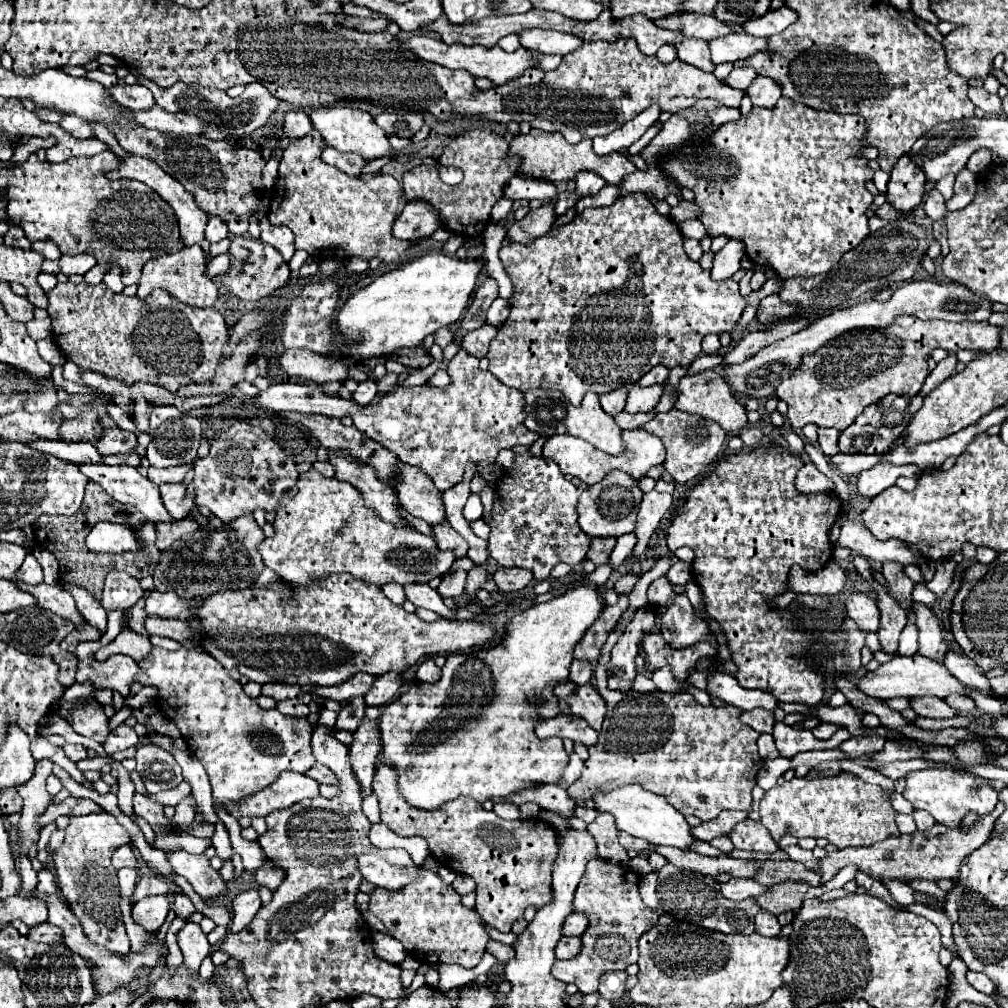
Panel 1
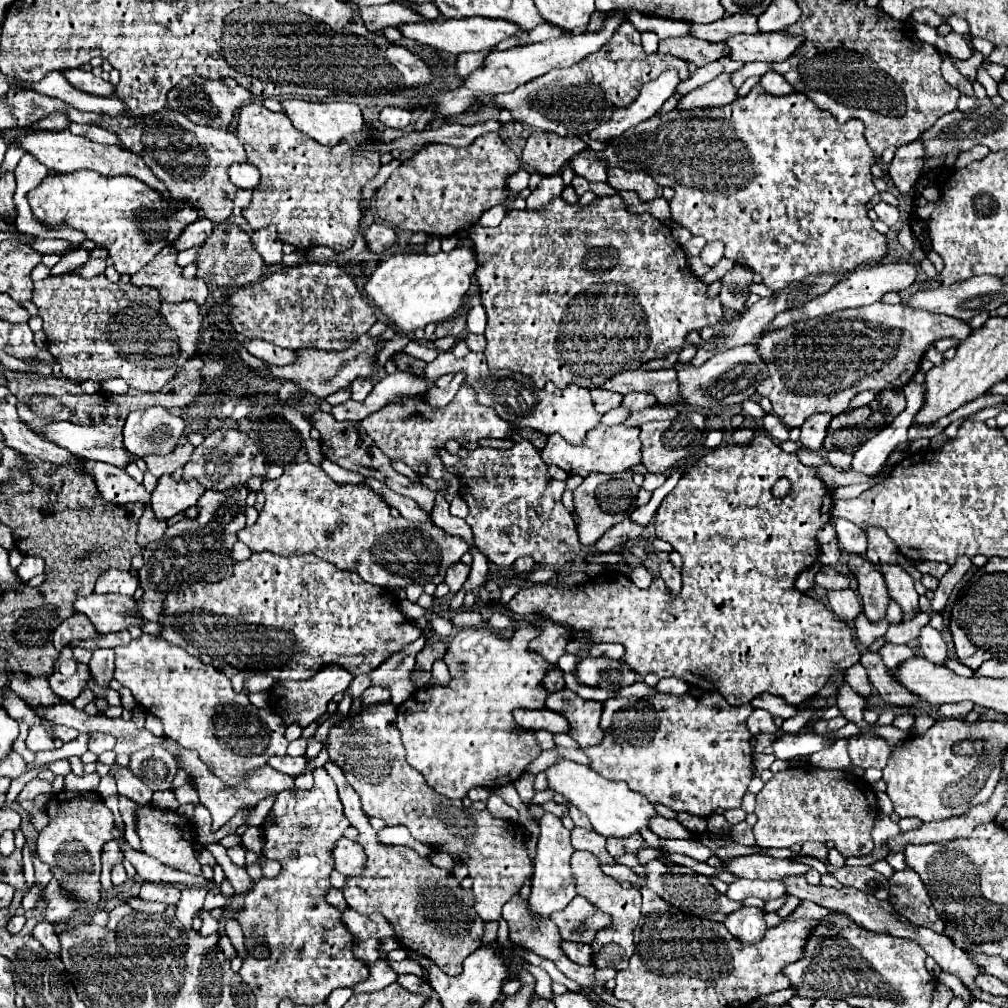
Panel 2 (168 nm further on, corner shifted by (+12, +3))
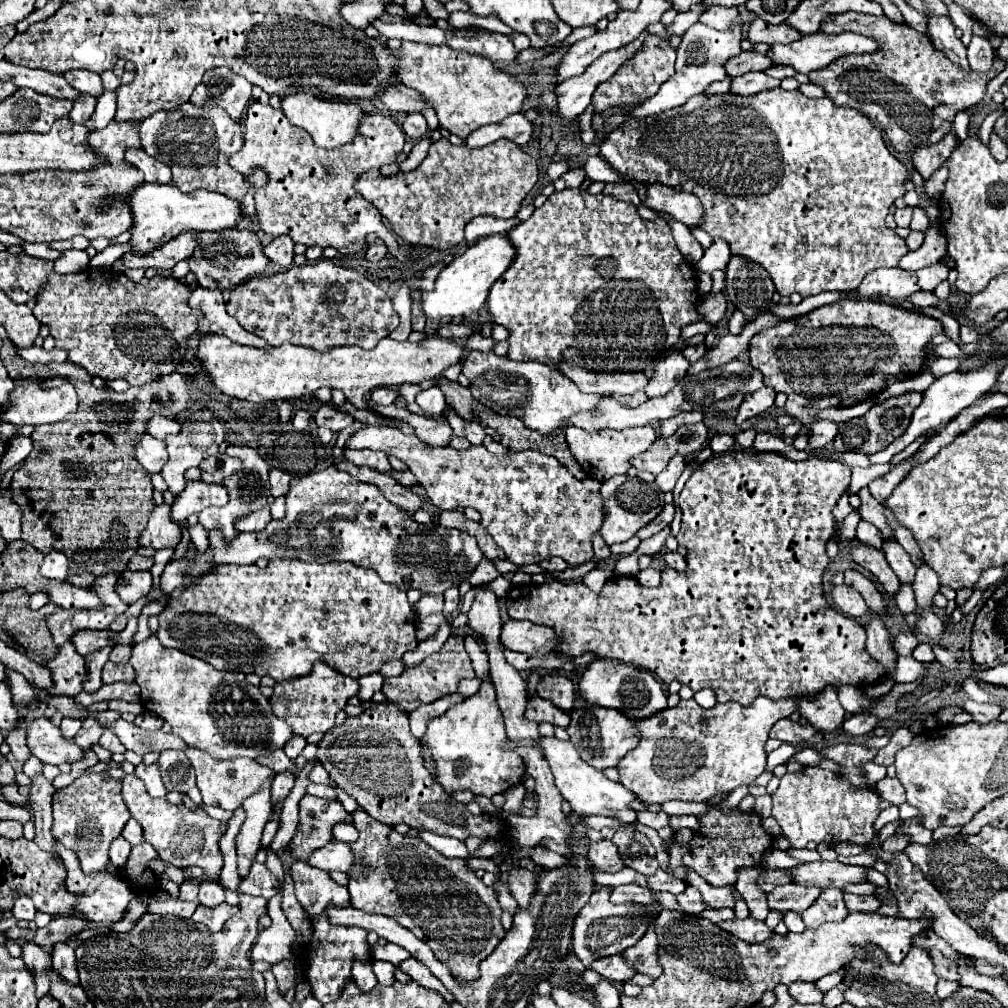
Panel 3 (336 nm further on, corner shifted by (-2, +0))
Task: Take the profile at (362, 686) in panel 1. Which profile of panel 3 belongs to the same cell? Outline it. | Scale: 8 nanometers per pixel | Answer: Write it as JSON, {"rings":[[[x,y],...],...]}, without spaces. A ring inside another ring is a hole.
{"rings":[[[316,661],[312,673],[308,677],[300,677],[296,681],[282,681],[274,685],[274,695],[270,697],[272,711],[276,717],[284,719],[296,735],[308,737],[316,731],[326,733],[328,729],[334,727],[336,713],[344,709],[348,699],[356,695],[360,689],[358,681],[346,675],[340,675],[336,671],[330,671],[324,661]],[[308,723],[308,725],[304,725]]]}

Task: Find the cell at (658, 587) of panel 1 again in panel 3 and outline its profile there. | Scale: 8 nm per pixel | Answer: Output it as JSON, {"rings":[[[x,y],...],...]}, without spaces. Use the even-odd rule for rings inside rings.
{"rings":[[[648,567],[648,569],[640,571],[640,573],[636,575],[636,579],[638,579],[642,585],[646,585],[646,587],[658,587],[658,585],[660,585],[660,571]]]}

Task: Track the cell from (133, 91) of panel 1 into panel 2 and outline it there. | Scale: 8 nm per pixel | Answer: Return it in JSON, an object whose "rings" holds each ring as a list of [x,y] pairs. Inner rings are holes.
{"rings":[[[66,70],[64,78],[78,90],[94,94],[94,96],[110,96],[114,94],[114,86],[110,82],[104,82],[102,78],[94,76],[92,72],[84,70]]]}

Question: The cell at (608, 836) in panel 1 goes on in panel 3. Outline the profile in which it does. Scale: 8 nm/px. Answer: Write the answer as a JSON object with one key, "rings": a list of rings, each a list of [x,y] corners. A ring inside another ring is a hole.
{"rings":[[[596,841],[588,845],[588,859],[594,867],[602,869],[602,871],[620,871],[624,867],[624,861],[616,849],[616,845],[612,841]]]}

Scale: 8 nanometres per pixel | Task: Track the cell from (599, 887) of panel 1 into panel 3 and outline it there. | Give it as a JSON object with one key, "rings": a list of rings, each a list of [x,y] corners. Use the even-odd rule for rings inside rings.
{"rings":[[[650,915],[650,917],[648,917],[648,929],[646,929],[644,937],[642,937],[636,945],[624,949],[624,951],[622,951],[622,957],[624,957],[624,961],[626,961],[628,965],[632,965],[638,973],[644,973],[644,975],[656,979],[656,977],[660,977],[662,969],[660,969],[658,957],[656,957],[658,945],[656,945],[656,935],[654,935],[654,925],[652,925],[652,921],[654,921],[654,919],[652,919],[652,915]]]}

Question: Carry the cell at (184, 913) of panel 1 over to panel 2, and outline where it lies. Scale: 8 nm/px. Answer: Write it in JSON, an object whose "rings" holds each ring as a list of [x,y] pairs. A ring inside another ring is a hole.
{"rings":[[[142,884],[138,896],[142,900],[162,902],[162,904],[176,904],[180,900],[180,890],[176,886],[166,884]]]}

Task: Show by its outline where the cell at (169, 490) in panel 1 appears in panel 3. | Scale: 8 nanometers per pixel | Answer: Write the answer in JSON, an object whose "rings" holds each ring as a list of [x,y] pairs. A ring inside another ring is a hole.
{"rings":[[[186,481],[186,489],[174,497],[170,517],[172,521],[180,523],[210,505],[226,505],[226,503],[228,503],[228,493],[224,485],[204,483],[204,481]]]}

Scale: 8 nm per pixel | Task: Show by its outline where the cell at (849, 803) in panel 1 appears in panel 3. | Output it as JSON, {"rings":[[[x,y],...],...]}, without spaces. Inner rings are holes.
{"rings":[[[802,767],[798,773],[786,773],[780,787],[772,793],[772,817],[780,823],[782,835],[790,847],[806,847],[806,843],[856,843],[868,845],[874,837],[874,821],[880,815],[878,793],[870,787],[854,787],[838,773],[820,767]]]}

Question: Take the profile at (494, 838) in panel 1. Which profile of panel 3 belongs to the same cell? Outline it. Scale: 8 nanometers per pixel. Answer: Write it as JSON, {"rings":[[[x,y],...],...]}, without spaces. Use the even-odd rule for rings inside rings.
{"rings":[[[384,701],[368,707],[362,715],[348,717],[342,725],[332,727],[318,743],[316,757],[338,787],[342,787],[360,807],[384,825],[406,823],[418,831],[456,837],[460,841],[478,837],[482,843],[508,843],[508,827],[502,817],[470,813],[464,803],[452,799],[430,775],[424,767],[422,745],[410,733],[408,713],[398,709],[394,703]]]}

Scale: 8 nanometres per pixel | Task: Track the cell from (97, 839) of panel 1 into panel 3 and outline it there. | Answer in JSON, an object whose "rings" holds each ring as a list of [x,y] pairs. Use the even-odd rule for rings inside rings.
{"rings":[[[92,773],[92,775],[78,777],[72,785],[58,789],[54,793],[52,835],[66,849],[76,851],[80,867],[86,875],[102,873],[108,869],[110,843],[116,837],[120,837],[122,827],[130,819],[130,811],[128,811],[124,799],[120,795],[120,787],[122,787],[120,781],[116,781],[116,779],[104,781],[100,777],[100,773]]]}

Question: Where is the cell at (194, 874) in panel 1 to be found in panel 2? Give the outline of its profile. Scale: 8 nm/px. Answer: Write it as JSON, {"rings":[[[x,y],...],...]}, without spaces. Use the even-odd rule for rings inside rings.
{"rings":[[[138,806],[136,812],[136,832],[142,840],[142,850],[160,860],[166,866],[190,872],[190,874],[202,874],[202,866],[196,860],[196,848],[194,848],[194,836],[192,836],[192,824],[188,818],[180,816],[172,810],[160,810],[154,806]]]}

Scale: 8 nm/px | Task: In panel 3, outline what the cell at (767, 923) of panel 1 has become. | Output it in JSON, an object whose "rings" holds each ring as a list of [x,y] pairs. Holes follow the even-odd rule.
{"rings":[[[754,917],[724,921],[724,923],[720,923],[720,927],[728,933],[734,933],[736,937],[740,937],[742,941],[748,941],[748,943],[762,943],[772,935],[766,921],[760,921]]]}

